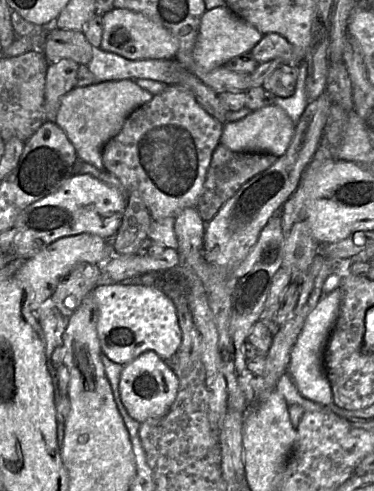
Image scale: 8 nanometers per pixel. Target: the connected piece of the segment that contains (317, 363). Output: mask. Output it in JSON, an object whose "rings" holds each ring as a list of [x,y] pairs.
{"rings":[[[334,290],[320,298],[305,319],[301,332],[292,347],[288,364],[288,374],[298,392],[304,398],[324,407],[333,404],[333,394],[325,373],[323,355],[327,340],[339,313],[341,298],[342,294],[339,290]]]}

